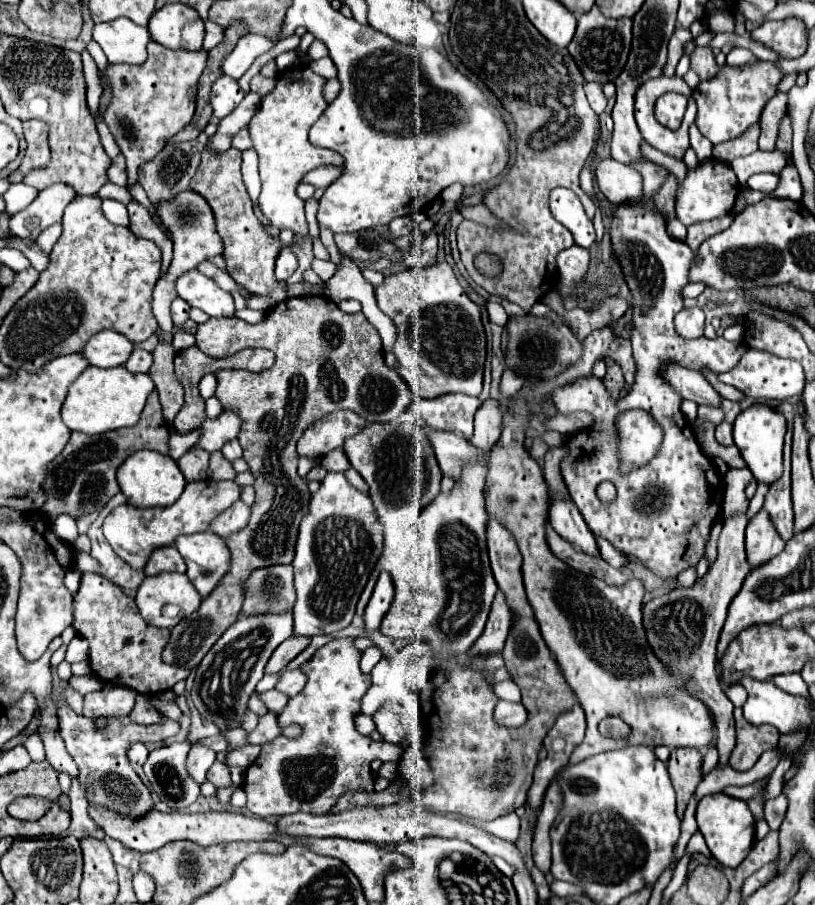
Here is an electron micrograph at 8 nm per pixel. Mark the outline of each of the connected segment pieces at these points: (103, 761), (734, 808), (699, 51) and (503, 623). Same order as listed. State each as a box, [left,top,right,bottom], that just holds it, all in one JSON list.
[[59,704,179,818],[697,792,755,868],[691,46,725,80],[471,590,515,654]]

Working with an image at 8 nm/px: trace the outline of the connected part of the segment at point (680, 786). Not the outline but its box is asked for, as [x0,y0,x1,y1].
[667,748,701,818]

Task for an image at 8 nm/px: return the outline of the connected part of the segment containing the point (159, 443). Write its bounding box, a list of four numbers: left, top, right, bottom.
[41,392,169,518]

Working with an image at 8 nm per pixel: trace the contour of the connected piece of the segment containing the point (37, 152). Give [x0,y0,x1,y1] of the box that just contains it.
[9,120,49,182]

